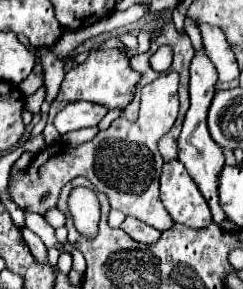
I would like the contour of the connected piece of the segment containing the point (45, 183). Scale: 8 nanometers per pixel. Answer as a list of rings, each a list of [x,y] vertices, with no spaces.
[[[167,72],[142,88],[139,118],[135,122],[129,122],[125,116],[121,116],[107,130],[101,130],[91,142],[85,142],[77,148],[59,142],[35,154],[33,162],[27,166],[27,170],[21,172],[21,178],[17,180],[17,204],[45,216],[47,210],[57,206],[59,190],[69,180],[73,180],[73,176],[85,176],[99,192],[107,194],[111,208],[117,208],[127,216],[135,216],[161,232],[173,228],[175,222],[171,220],[171,216],[167,216],[167,210],[163,208],[163,202],[159,198],[159,176],[163,158],[157,150],[157,142],[177,120],[177,82],[179,76],[175,76],[175,72]]]

